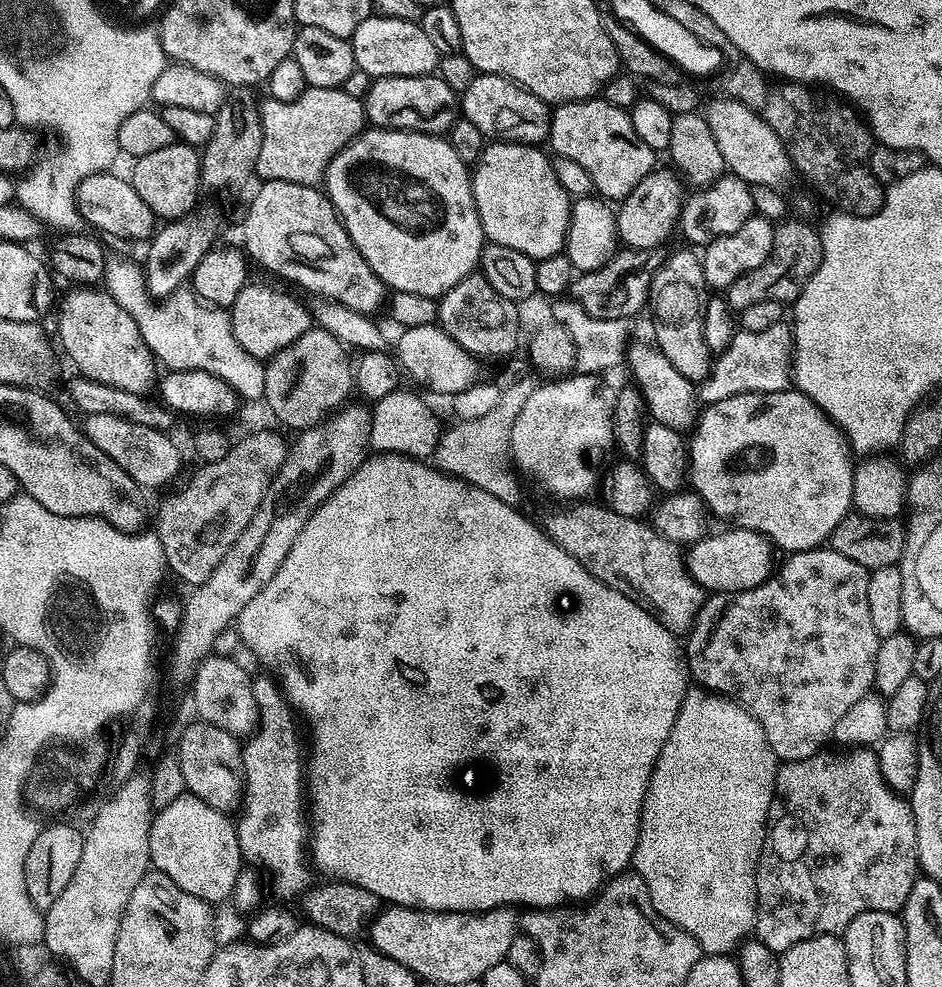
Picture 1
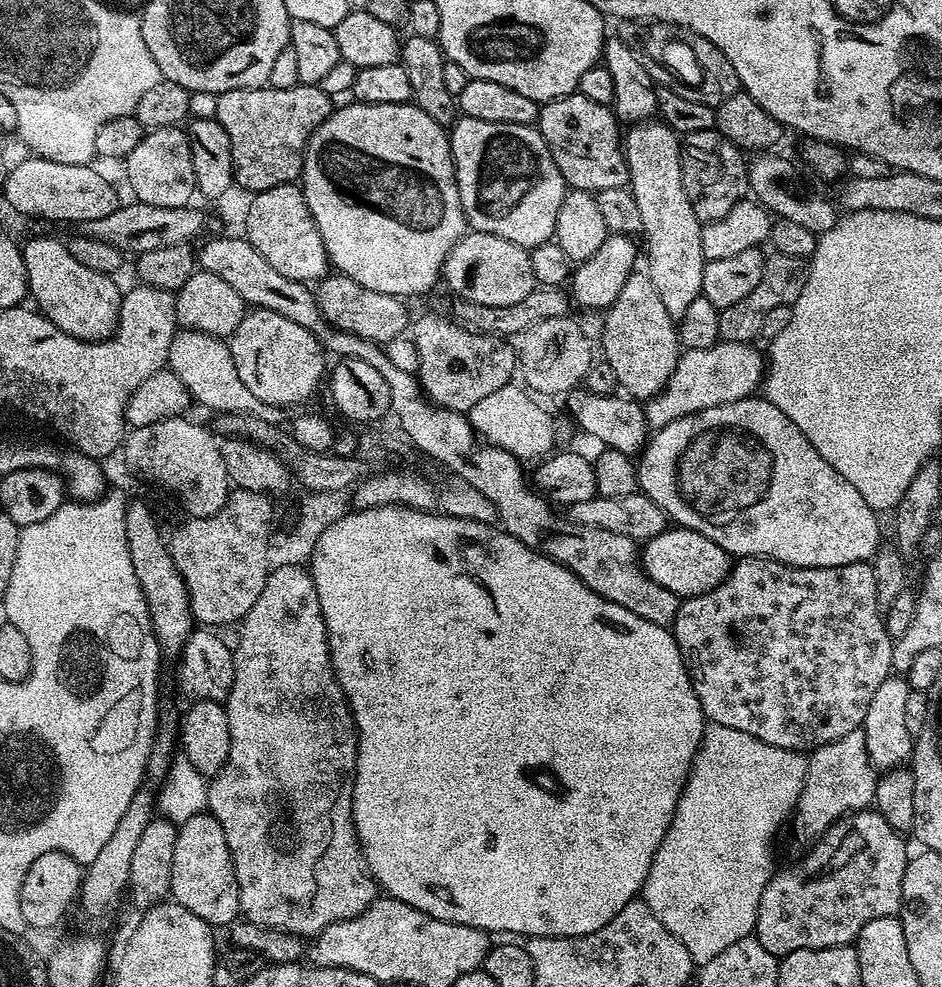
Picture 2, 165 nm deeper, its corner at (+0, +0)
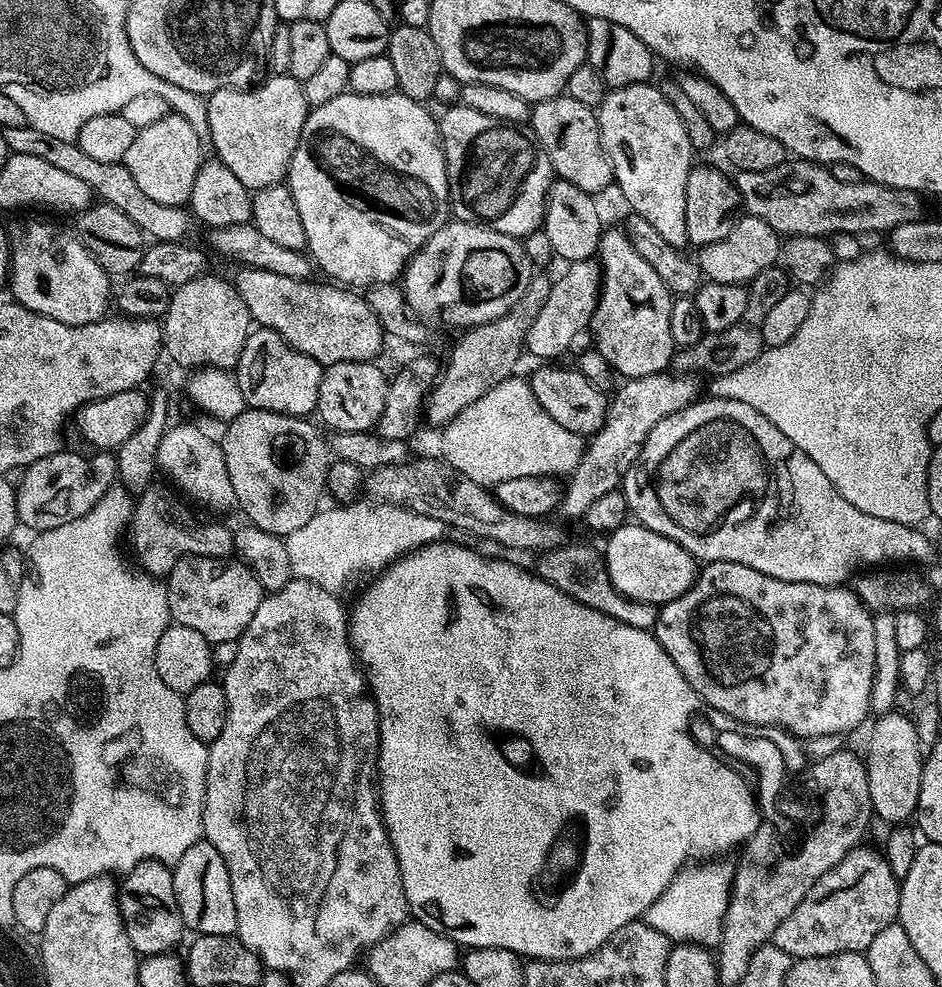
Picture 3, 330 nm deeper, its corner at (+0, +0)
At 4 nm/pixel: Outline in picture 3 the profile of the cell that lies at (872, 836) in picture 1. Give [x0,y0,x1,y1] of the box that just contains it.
[771,846,900,958]

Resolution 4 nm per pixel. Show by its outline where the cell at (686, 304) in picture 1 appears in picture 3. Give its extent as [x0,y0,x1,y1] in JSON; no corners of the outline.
[595,83,694,249]

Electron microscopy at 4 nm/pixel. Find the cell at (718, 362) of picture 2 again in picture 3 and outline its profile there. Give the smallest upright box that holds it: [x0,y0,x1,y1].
[559,370,697,518]

